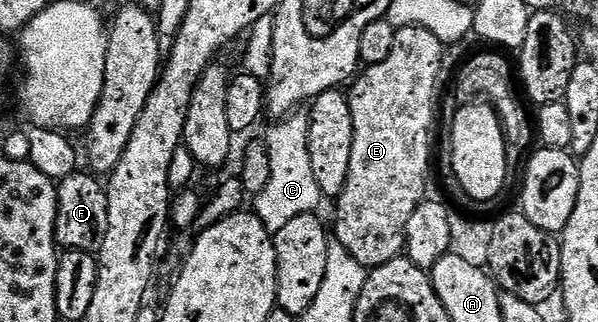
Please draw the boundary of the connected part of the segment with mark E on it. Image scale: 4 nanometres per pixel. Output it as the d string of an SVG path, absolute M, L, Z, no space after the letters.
M421 26L399 27L390 56L386 56L382 64L367 67L363 71L365 74L361 73L347 91L354 120L353 148L349 176L346 177L340 196L334 202L334 238L363 266L381 266L405 253L406 224L410 224L410 216L414 216L420 203L425 201L427 194L424 193L428 190L428 161L432 158L432 138L428 133L432 130L432 117L436 114L436 85L440 82L444 50L445 43L440 42L434 32L426 32L426 28Z

